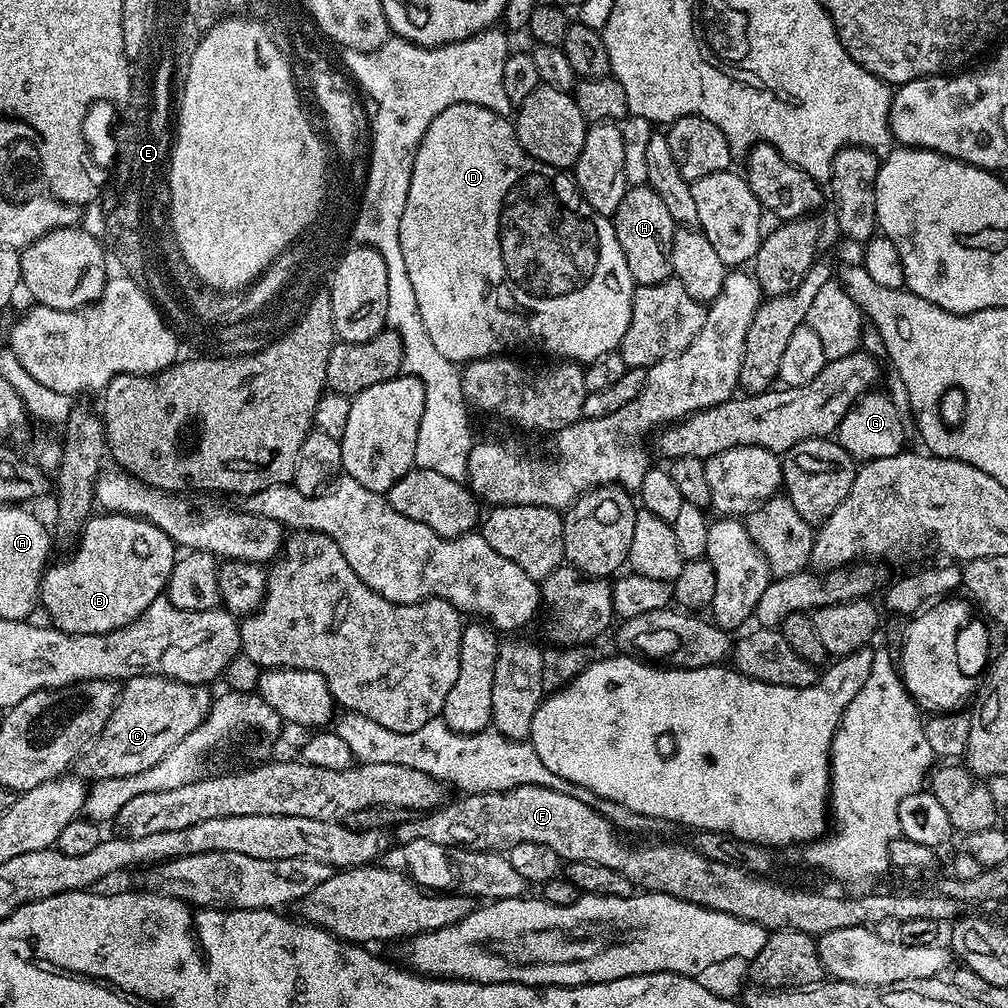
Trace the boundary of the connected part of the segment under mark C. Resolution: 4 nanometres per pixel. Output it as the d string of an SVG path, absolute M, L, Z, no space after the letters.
M132 676L123 681L116 698L116 705L104 729L78 761L79 775L92 782L106 778L119 778L123 775L135 774L140 770L147 770L155 763L162 762L162 758L174 746L178 746L178 742L186 737L186 734L207 718L214 699L213 693L210 694L208 691L207 687L183 684L181 680L174 680L170 676Z

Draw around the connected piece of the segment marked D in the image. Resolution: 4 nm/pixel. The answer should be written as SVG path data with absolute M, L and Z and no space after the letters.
M460 102L460 103L457 103L457 104L456 104L456 105L455 105L455 106L445 106L445 108L443 108L443 110L441 110L441 111L440 111L440 115L439 115L439 116L436 116L436 117L435 117L435 118L433 118L433 120L431 120L431 121L430 121L430 122L429 122L429 123L428 123L428 129L427 129L427 130L426 130L426 132L425 132L425 134L424 134L424 137L423 137L423 139L422 139L422 140L421 140L421 142L420 142L420 144L419 144L419 145L417 145L417 147L416 147L416 157L415 157L415 158L414 158L414 160L413 160L413 162L412 162L412 164L413 164L413 167L414 167L414 171L412 171L412 173L411 173L411 174L410 174L410 188L409 188L409 190L408 190L408 204L407 204L407 206L406 206L406 207L404 207L404 209L403 209L403 210L402 210L402 218L401 218L401 219L400 219L400 241L401 241L401 242L402 242L402 258L403 258L403 259L404 259L404 260L405 260L405 262L406 262L406 266L407 266L407 267L408 267L408 269L409 269L409 270L410 270L410 282L414 282L414 283L415 283L415 284L416 284L416 297L417 297L417 298L418 298L418 310L419 310L419 311L420 311L420 312L421 312L421 313L422 313L422 314L423 314L423 316L424 316L424 325L425 325L425 326L426 326L426 330L427 330L427 331L428 331L428 333L429 333L429 334L430 334L430 338L434 338L434 346L438 346L438 347L439 347L439 348L440 348L440 349L441 349L441 350L442 350L442 354L446 354L446 355L447 355L447 356L448 356L448 358L449 358L449 359L451 359L451 360L452 360L452 361L453 361L453 362L467 362L467 361L469 361L469 360L478 360L478 359L481 359L481 358L483 358L483 357L486 357L486 356L490 356L490 355L493 355L493 354L500 354L500 353L503 353L503 352L504 352L504 351L505 351L505 350L512 350L512 349L508 349L508 348L520 348L520 347L522 347L522 346L523 346L523 344L525 344L525 346L526 346L526 347L528 347L528 348L541 348L541 350L542 350L542 351L544 351L544 352L549 352L549 354L550 354L550 355L552 355L552 356L549 356L549 357L552 357L552 358L567 358L567 359L569 359L569 360L571 360L571 361L573 361L573 362L587 362L587 361L590 361L590 360L593 360L593 359L594 359L594 358L598 358L598 354L606 354L606 353L607 353L607 352L614 352L614 351L617 351L617 349L619 349L619 347L620 347L620 343L621 343L621 342L622 342L622 338L623 338L623 337L624 337L624 331L625 331L625 330L626 330L626 326L630 326L630 314L631 314L631 313L632 313L632 293L633 293L633 291L634 291L634 281L633 281L633 279L632 279L632 271L631 271L631 270L630 270L630 266L629 266L629 265L628 265L628 264L625 264L625 260L626 260L626 254L625 254L625 253L624 253L624 248L623 248L623 246L621 246L621 244L620 244L620 243L619 243L619 240L618 240L618 234L617 234L617 233L616 233L616 226L615 226L615 223L612 223L612 222L610 222L610 223L609 223L609 221L608 221L608 224L607 224L607 222L606 222L606 221L604 221L604 220L607 220L607 219L604 219L604 218L602 218L602 216L601 216L601 214L602 214L602 213L600 213L600 212L599 212L599 211L598 211L598 210L594 210L594 206L590 206L590 202L589 202L589 201L588 201L588 200L587 200L587 199L586 199L586 198L585 198L585 197L584 197L584 196L583 196L583 195L582 195L582 194L581 194L581 192L580 192L580 189L579 189L579 188L577 188L577 186L576 186L576 182L575 182L575 179L572 179L572 178L570 178L570 176L569 176L569 173L568 173L568 172L567 172L567 171L565 171L565 169L563 169L563 168L556 168L556 167L555 167L555 166L554 166L554 165L553 165L553 164L547 164L547 163L546 163L546 162L544 162L544 161L542 161L542 160L539 160L539 158L538 158L538 157L537 157L537 156L532 156L532 155L531 155L531 153L529 153L529 152L528 152L528 151L527 151L527 150L526 150L526 149L525 149L525 148L523 148L523 147L521 147L521 144L520 144L520 140L519 140L519 139L518 139L518 137L516 137L516 134L515 134L515 131L514 131L514 128L513 128L513 125L512 125L512 124L511 124L511 123L509 123L509 122L510 122L510 120L509 120L509 117L508 117L508 116L507 116L507 115L504 115L504 114L502 114L502 115L500 115L500 114L498 114L498 113L497 113L497 112L495 112L495 111L494 111L494 110L490 110L490 109L489 109L489 108L487 108L487 106L486 106L486 105L485 105L485 104L479 104L479 105L477 105L477 106L473 106L473 105L470 105L470 104L467 104L467 103L465 103L465 102Z

